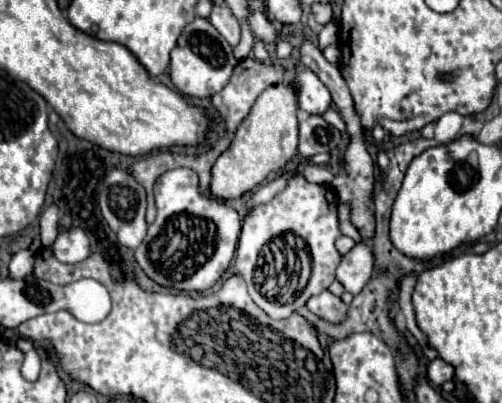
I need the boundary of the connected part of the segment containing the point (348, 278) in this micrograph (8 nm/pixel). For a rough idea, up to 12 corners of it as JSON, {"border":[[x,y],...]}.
{"border":[[355,244],[337,268],[347,292],[359,294],[373,276],[373,250]]}

